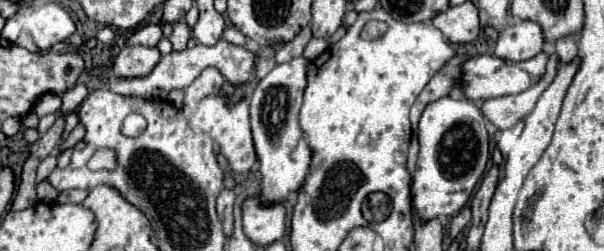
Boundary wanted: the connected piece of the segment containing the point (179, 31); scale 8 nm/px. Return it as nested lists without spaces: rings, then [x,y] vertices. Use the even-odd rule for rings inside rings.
[[[185,20],[175,22],[175,24],[173,24],[173,32],[171,32],[171,36],[169,36],[169,40],[171,40],[171,44],[173,44],[173,50],[183,50],[183,48],[187,48],[189,38],[191,38],[191,28],[189,28],[189,24],[187,24]]]

